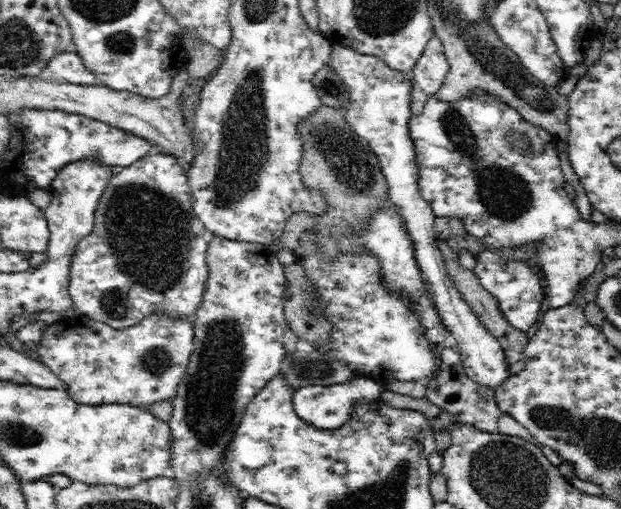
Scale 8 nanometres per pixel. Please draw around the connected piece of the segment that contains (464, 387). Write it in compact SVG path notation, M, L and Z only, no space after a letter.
M451 334L443 342L440 360L441 372L437 374L437 378L425 381L426 397L437 406L451 413L455 423L465 423L488 433L497 431L498 420L502 414L499 405L497 405L497 399L495 399L496 388L475 383L469 378L465 373L465 367L462 365L463 361L457 342Z

